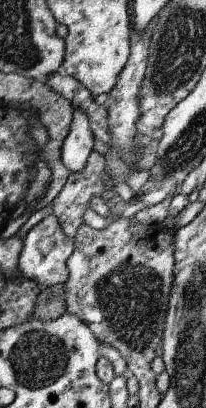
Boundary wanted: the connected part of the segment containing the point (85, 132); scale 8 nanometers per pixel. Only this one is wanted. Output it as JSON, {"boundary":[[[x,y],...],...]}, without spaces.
{"boundary":[[[73,111],[74,119],[66,140],[62,145],[62,163],[71,172],[82,171],[93,151],[93,137],[88,117],[84,111]]]}

